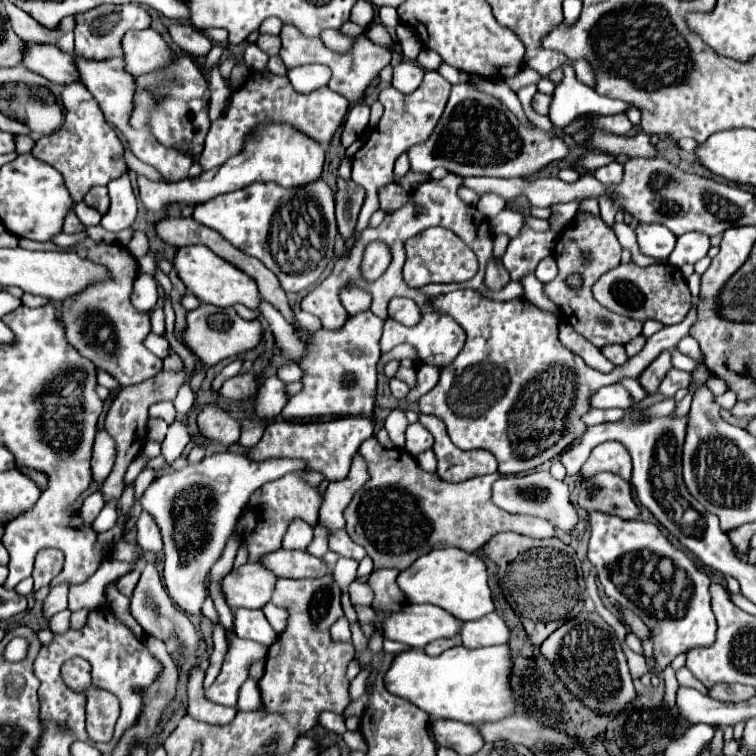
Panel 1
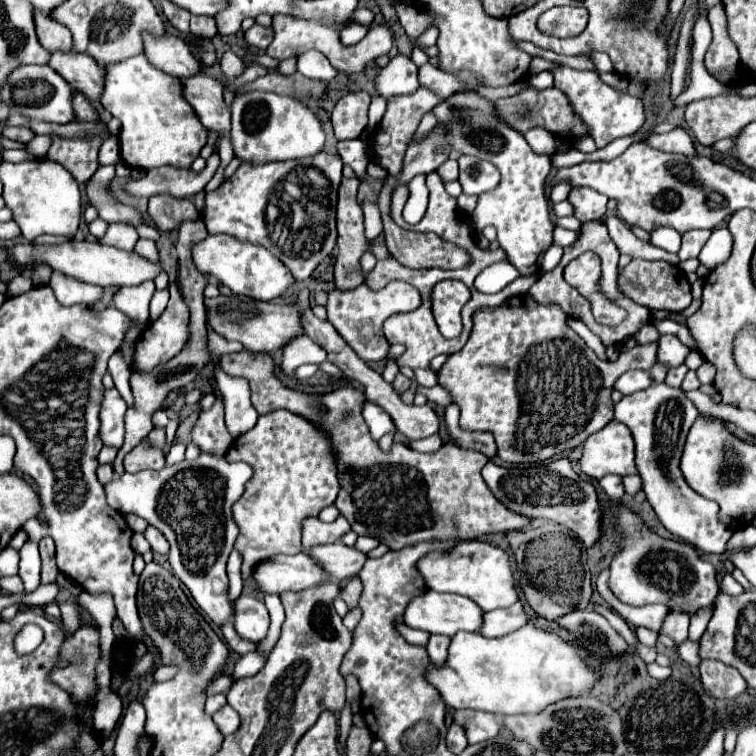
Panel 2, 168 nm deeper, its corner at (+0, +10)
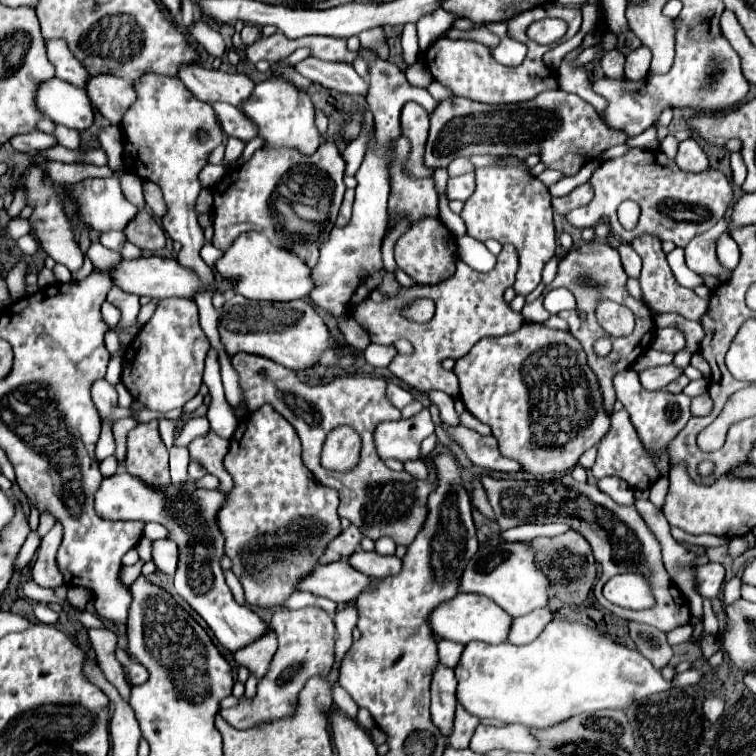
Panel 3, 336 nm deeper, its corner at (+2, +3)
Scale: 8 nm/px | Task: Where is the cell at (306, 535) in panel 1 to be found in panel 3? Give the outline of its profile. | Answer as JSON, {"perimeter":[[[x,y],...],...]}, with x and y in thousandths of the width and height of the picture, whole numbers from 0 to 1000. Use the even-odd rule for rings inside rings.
{"perimeter":[[[462,694],[459,700],[451,702],[451,708],[446,708],[430,726],[430,731],[425,734],[422,745],[440,745],[448,739],[462,737],[467,729],[475,726],[475,716],[478,716],[478,705],[472,702],[472,697]]]}

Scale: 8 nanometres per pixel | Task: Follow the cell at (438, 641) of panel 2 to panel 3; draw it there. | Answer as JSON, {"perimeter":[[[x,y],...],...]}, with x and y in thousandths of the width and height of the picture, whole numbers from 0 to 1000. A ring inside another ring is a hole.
{"perimeter":[[[578,877],[570,898],[570,948],[586,972],[594,972],[599,962],[599,948],[604,935],[602,909],[604,901],[599,885],[589,882],[586,877]]]}

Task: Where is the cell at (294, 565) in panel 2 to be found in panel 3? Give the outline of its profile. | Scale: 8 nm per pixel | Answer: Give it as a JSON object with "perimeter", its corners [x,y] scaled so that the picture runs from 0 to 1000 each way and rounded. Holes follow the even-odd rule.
{"perimeter":[[[443,742],[433,747],[417,747],[411,758],[398,763],[390,774],[393,782],[409,782],[419,790],[430,790],[443,795],[446,800],[456,800],[472,792],[483,776],[488,776],[488,763],[467,755],[462,745]]]}

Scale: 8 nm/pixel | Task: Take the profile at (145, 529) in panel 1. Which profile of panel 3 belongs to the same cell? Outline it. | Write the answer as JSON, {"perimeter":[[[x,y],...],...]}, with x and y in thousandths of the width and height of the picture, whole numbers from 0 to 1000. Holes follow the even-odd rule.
{"perimeter":[[[208,713],[202,716],[202,745],[210,755],[229,761],[234,750],[234,721],[224,713]]]}

